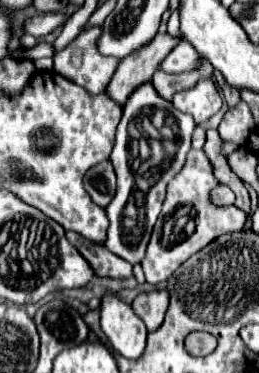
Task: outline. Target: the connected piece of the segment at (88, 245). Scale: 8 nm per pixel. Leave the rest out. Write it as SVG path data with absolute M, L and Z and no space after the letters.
M66 232L66 238L76 250L88 260L90 268L100 278L134 278L132 266L128 262L122 262L116 254L110 254L104 246L94 246L92 242L86 242L82 236L74 232Z

